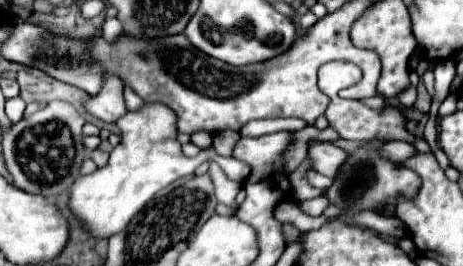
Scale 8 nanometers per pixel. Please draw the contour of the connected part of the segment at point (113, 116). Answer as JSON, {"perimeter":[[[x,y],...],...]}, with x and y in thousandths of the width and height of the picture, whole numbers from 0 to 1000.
{"perimeter":[[[242,282],[229,289],[216,357],[194,365],[186,410],[229,462],[251,462],[272,425],[272,395],[263,372],[263,305]]]}

